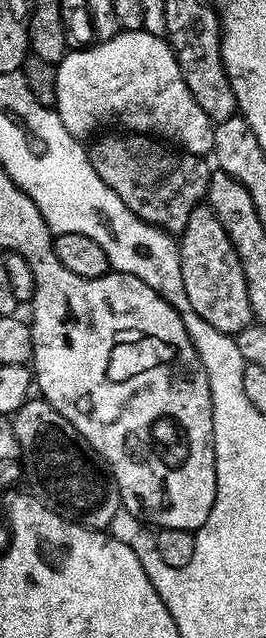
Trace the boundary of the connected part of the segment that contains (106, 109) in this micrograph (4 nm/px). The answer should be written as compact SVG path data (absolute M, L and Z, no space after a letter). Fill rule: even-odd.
M151 29L120 30L119 35L112 39L96 42L90 47L68 50L55 71L56 101L53 107L59 112L61 121L65 129L69 129L69 133L77 137L91 134L94 136L104 129L114 128L111 126L116 123L119 126L116 128L158 137L191 155L207 157L212 154L215 124L211 122L205 109L201 109L201 105L193 101L193 93L189 93L189 85L185 85L185 77L181 77L181 69L177 65L177 57L171 44L162 34L154 35Z

